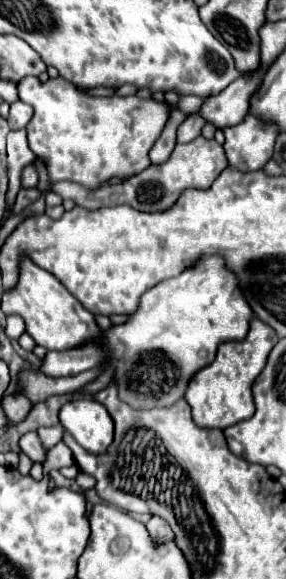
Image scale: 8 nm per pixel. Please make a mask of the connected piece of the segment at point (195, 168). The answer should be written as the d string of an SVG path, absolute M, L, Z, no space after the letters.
M197 136L195 140L191 140L187 144L177 144L167 162L151 164L143 172L127 178L125 182L101 186L99 190L83 190L83 186L75 186L73 182L59 182L59 184L51 186L51 192L59 194L63 200L67 200L67 198L73 200L75 204L79 204L81 208L87 208L87 210L99 210L105 206L127 204L141 212L161 212L161 210L167 210L171 204L175 204L175 200L179 198L179 194L185 188L209 188L215 182L215 178L225 170L225 166L227 164L225 164L223 148L215 140Z

